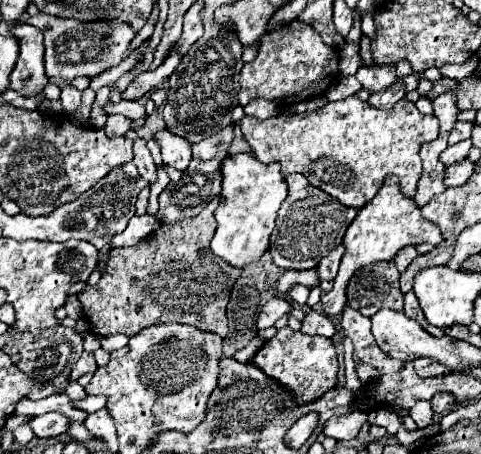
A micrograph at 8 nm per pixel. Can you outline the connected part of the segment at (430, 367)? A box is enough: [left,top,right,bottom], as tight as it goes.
[413,358,453,378]

